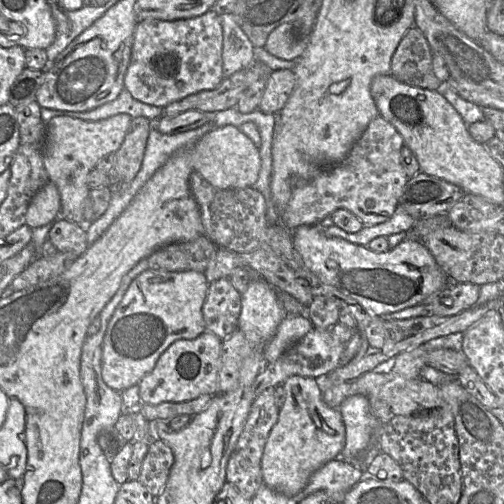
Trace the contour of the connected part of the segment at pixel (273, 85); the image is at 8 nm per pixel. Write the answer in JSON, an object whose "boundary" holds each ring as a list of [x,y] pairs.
{"boundary":[[[293,69],[273,71],[266,84],[259,109],[277,115],[285,106],[296,85]]]}

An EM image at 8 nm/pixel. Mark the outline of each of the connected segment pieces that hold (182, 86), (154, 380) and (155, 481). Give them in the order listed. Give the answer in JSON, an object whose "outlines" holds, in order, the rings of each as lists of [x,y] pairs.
{"outlines":[[[[212,9],[187,19],[139,21],[124,88],[136,100],[162,108],[200,91],[213,90],[224,79],[222,44],[222,25],[219,15]]],[[[209,331],[193,340],[172,343],[159,357],[154,369],[139,382],[140,403],[155,406],[163,402],[183,403],[202,395],[217,396],[221,346],[222,340]]],[[[153,440],[143,460],[138,480],[154,497],[163,490],[174,463],[174,454],[163,440]]]]}

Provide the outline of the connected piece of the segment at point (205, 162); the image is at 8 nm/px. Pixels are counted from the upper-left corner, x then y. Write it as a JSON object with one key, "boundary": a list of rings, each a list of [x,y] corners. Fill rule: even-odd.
{"boundary":[[[236,126],[214,127],[191,147],[191,165],[206,181],[218,189],[253,187],[261,169],[259,149]]]}

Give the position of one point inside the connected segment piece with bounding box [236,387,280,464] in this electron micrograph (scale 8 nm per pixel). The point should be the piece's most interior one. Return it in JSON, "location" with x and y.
{"location":[263,415]}

